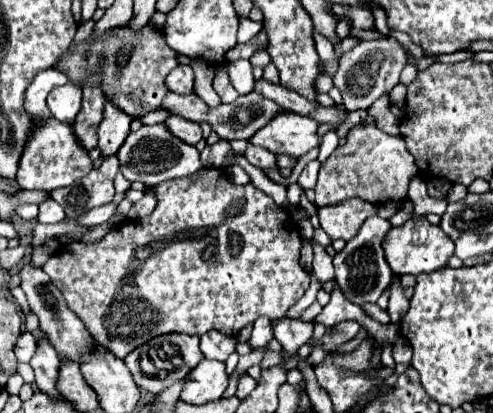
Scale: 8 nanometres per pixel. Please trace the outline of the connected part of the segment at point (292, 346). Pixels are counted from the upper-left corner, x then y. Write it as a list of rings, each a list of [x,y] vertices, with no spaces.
[[[278,319],[274,321],[274,333],[278,343],[286,353],[296,353],[304,343],[310,341],[314,331],[314,325],[306,325],[304,321],[290,321],[290,319]]]

